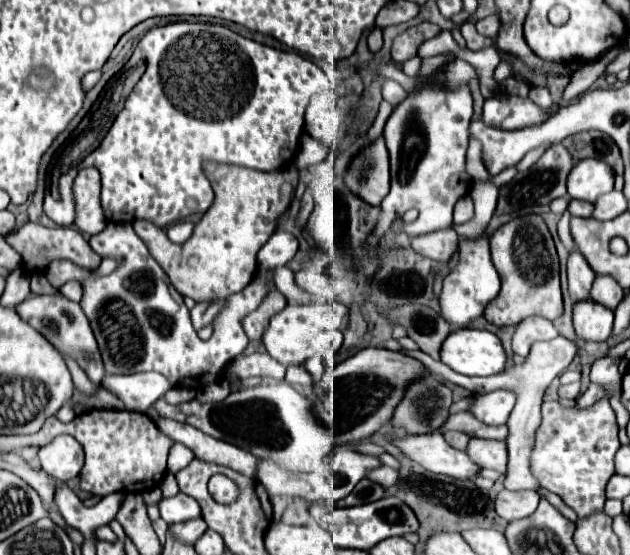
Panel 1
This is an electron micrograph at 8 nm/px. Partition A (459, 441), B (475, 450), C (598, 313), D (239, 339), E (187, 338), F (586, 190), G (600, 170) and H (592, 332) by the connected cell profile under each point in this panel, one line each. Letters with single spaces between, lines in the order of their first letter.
A
B
C H
D E
F G

